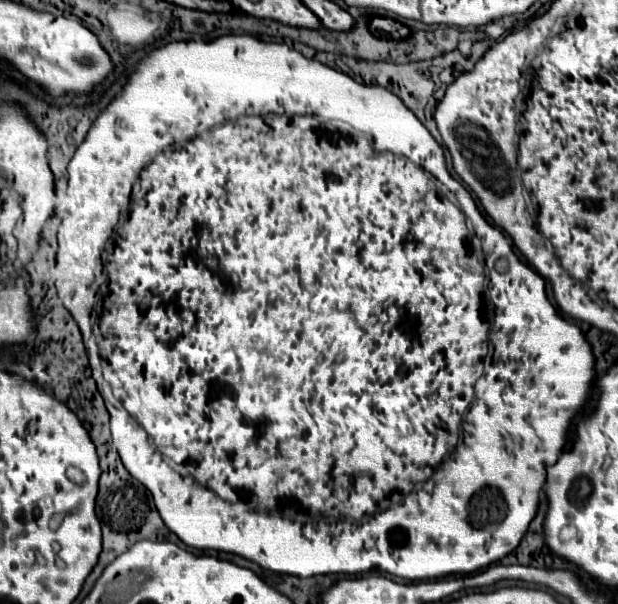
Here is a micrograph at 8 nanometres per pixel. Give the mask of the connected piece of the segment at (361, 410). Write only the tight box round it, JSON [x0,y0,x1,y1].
[56,35,594,581]

